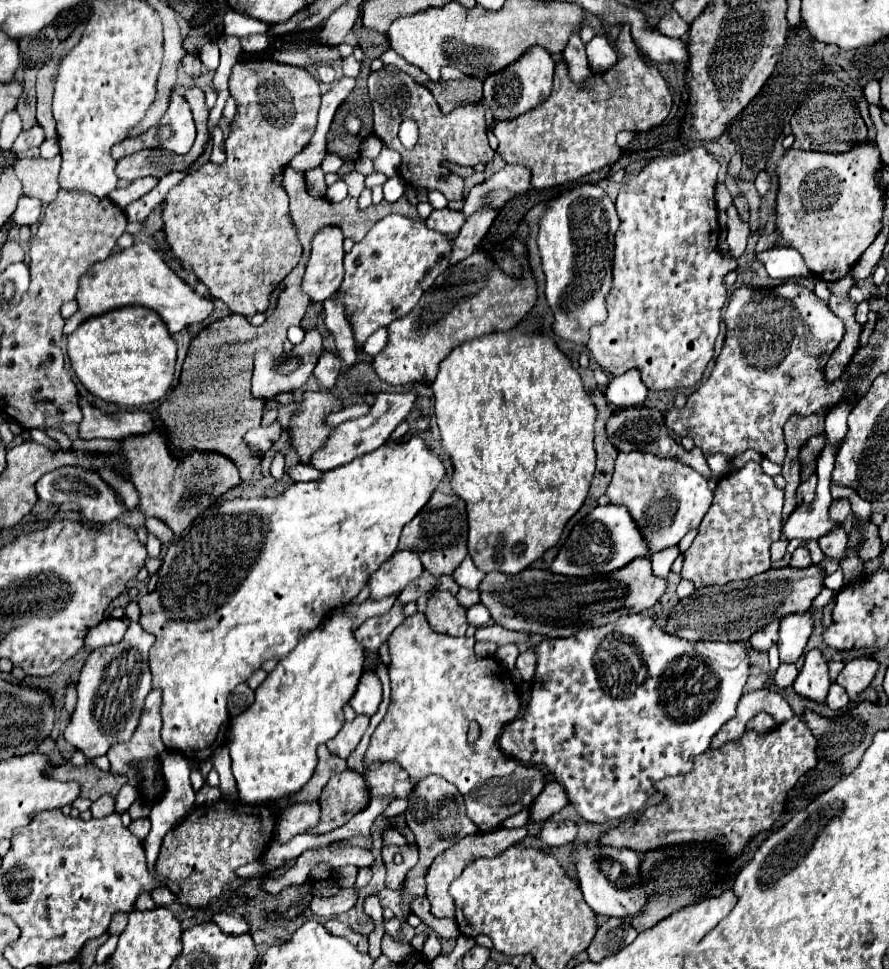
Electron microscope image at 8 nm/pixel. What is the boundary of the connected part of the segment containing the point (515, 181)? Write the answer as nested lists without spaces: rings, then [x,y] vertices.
[[[507,164],[497,174],[487,178],[483,184],[477,184],[469,190],[465,196],[463,216],[469,218],[481,208],[493,208],[501,210],[511,198],[523,194],[529,190],[529,172],[527,168]]]

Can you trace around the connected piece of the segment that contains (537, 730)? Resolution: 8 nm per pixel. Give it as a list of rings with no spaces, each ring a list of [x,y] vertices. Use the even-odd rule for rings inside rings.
[[[647,614],[621,616],[617,620],[617,626],[607,624],[607,626],[601,626],[601,628],[579,630],[575,636],[569,636],[569,638],[543,640],[533,650],[535,650],[535,656],[537,656],[537,666],[535,666],[535,680],[533,680],[533,688],[531,688],[531,700],[525,708],[523,718],[515,718],[513,722],[509,722],[503,728],[503,734],[499,736],[499,746],[509,758],[513,758],[521,764],[545,766],[555,776],[555,780],[565,788],[569,804],[573,808],[577,808],[579,816],[583,820],[595,822],[595,824],[615,824],[615,822],[623,822],[625,818],[635,816],[647,804],[647,800],[653,794],[657,794],[655,784],[659,780],[691,772],[693,770],[693,758],[703,754],[705,750],[709,750],[709,744],[711,744],[713,736],[719,732],[719,728],[735,716],[737,702],[743,694],[743,686],[745,686],[747,676],[749,676],[749,660],[747,660],[745,648],[741,644],[733,644],[733,642],[689,642],[689,640],[683,640],[675,634],[667,634],[661,628],[661,624],[657,624],[657,620],[653,616],[647,616]]]

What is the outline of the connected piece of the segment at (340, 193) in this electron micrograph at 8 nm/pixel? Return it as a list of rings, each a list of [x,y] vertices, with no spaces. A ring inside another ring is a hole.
[[[337,180],[333,186],[327,188],[327,200],[341,202],[347,196],[347,184],[343,180]]]

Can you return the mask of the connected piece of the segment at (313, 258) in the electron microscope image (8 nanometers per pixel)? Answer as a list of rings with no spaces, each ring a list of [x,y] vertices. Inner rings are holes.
[[[325,226],[323,230],[319,230],[319,234],[311,242],[311,254],[309,254],[305,276],[301,282],[301,292],[305,296],[309,296],[311,302],[325,302],[327,298],[331,298],[331,294],[335,292],[335,288],[339,288],[339,284],[343,280],[343,256],[345,256],[343,236],[337,238],[329,232],[341,232],[341,230],[337,226]]]

